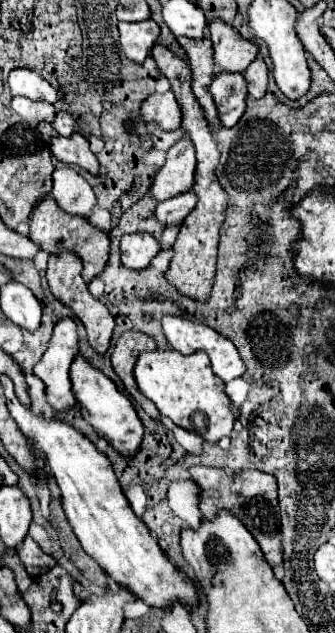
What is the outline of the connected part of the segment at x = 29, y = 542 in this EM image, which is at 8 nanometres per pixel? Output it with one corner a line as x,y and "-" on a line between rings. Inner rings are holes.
30,536
16,548
16,552
20,556
20,562
26,566
26,572
30,572
32,578
56,566
56,560
50,554
46,554

